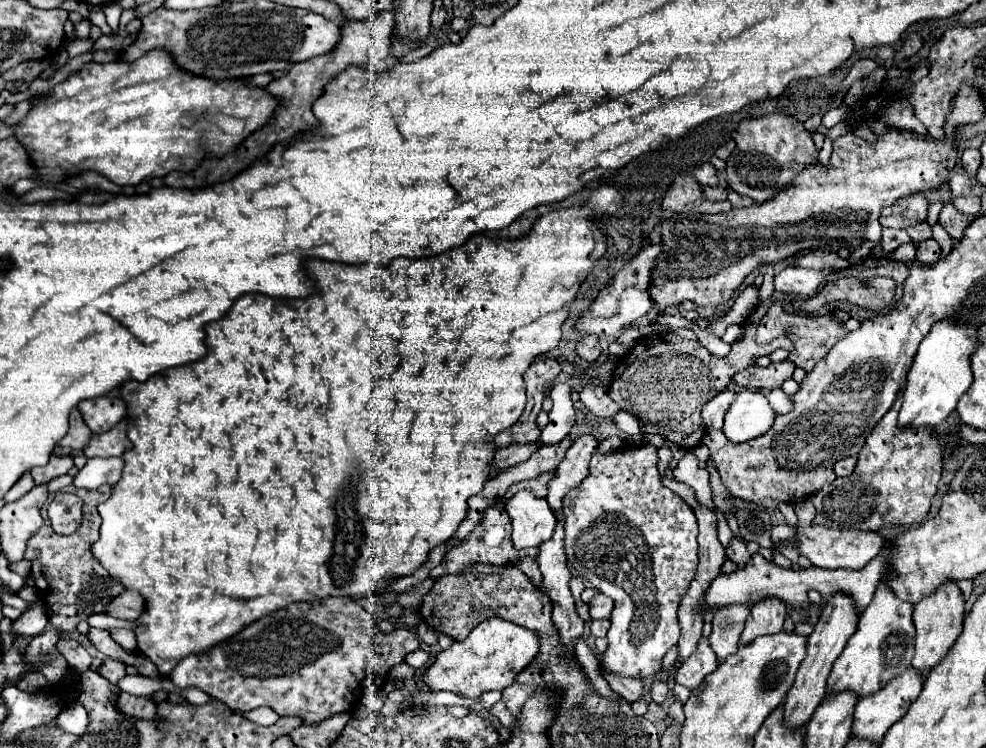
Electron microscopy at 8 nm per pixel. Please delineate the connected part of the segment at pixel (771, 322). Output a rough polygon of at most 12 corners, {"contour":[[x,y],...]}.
{"contour":[[774,301],[758,341],[796,335],[790,361],[810,371],[848,333],[832,313],[786,313]]}

